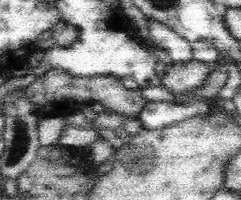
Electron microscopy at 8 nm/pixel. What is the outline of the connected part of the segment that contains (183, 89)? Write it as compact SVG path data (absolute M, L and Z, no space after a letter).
M192 58L188 62L174 61L168 64L160 81L166 90L179 95L200 88L210 73L208 64Z

